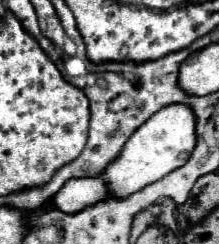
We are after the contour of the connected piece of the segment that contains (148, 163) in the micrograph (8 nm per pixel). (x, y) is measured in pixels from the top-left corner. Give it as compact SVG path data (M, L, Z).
M183 104L165 106L129 136L129 140L125 142L117 158L109 162L103 172L99 172L97 176L87 176L87 178L69 178L61 186L61 190L51 198L51 206L65 214L77 214L97 202L107 200L107 196L127 198L133 192L161 180L175 168L183 166L187 158L191 156L195 142L197 142L195 116L191 108L185 108Z

